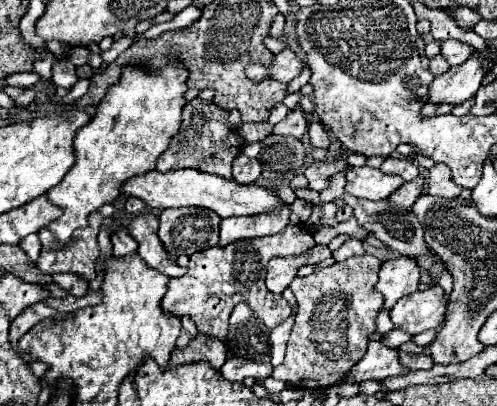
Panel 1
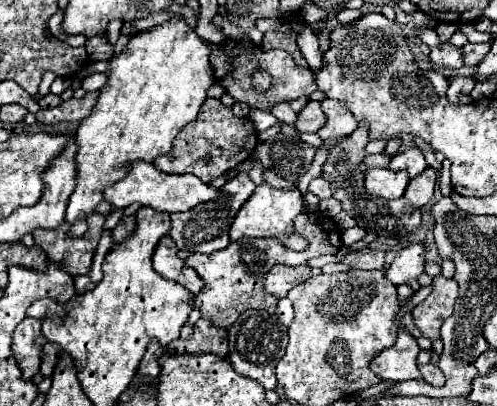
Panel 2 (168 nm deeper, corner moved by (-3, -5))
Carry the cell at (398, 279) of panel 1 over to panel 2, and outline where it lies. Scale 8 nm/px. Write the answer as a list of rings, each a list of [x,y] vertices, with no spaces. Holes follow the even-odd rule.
[[[409,243],[395,255],[385,275],[393,285],[403,285],[409,279],[417,279],[423,273],[423,265],[425,265],[425,243]]]

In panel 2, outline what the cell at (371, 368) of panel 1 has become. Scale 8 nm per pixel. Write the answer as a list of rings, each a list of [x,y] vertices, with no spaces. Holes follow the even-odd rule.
[[[399,331],[399,339],[393,345],[393,349],[385,349],[375,357],[371,363],[371,369],[383,379],[383,381],[409,381],[409,379],[421,379],[421,373],[417,369],[417,341],[409,333]]]

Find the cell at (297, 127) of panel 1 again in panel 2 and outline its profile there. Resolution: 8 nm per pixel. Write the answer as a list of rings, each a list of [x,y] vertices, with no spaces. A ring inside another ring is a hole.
[[[309,101],[303,111],[297,115],[297,129],[301,133],[317,133],[327,121],[327,115],[321,109],[319,101]]]

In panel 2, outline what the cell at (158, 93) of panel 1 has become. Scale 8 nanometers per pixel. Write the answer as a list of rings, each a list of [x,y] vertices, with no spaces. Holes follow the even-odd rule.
[[[171,17],[169,21],[149,29],[135,33],[123,55],[115,55],[107,67],[107,83],[101,89],[97,103],[89,117],[85,117],[77,129],[77,187],[67,205],[67,221],[71,223],[69,235],[79,237],[85,229],[85,217],[93,213],[93,209],[103,201],[103,189],[119,181],[127,173],[127,165],[131,161],[147,161],[153,163],[163,153],[169,153],[175,135],[193,119],[207,99],[207,89],[215,83],[211,69],[211,45],[203,41],[181,17]]]

